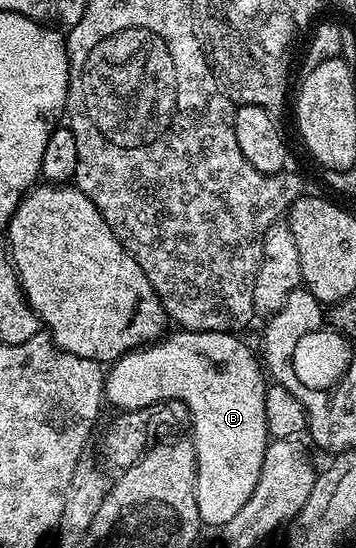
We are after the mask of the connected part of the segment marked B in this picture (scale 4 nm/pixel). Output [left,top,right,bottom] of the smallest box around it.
[103,330,269,526]

